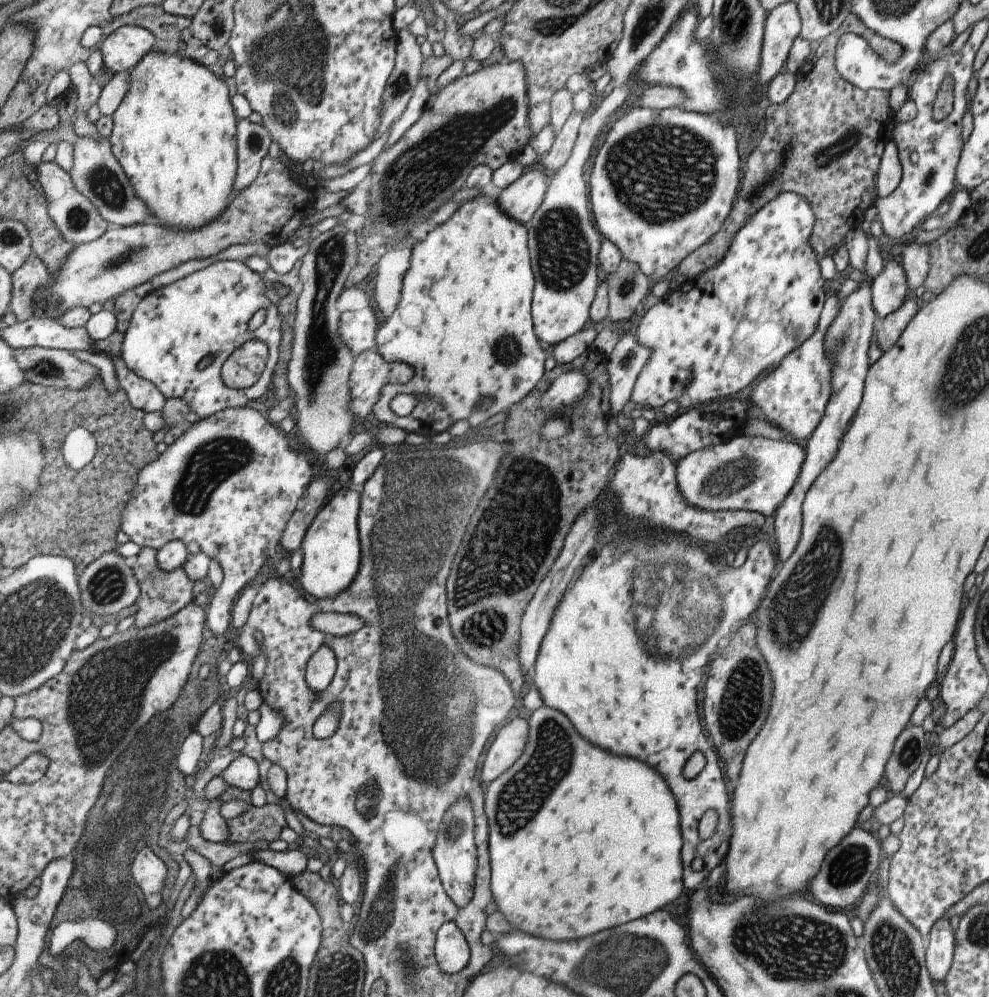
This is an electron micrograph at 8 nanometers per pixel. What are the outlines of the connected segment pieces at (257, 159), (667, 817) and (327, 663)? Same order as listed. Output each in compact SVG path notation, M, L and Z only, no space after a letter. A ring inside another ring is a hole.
M241 118L236 122L235 156L236 170L231 196L239 194L257 177L262 159L268 154L271 140L269 132L259 124Z
M542 705L532 710L529 716L529 738L525 744L523 754L513 762L509 770L505 770L499 778L495 778L485 788L485 816L489 824L489 838L487 838L487 852L490 866L490 879L488 887L496 910L503 914L507 924L515 930L521 930L531 936L547 938L547 940L567 940L567 938L581 938L591 936L595 932L601 932L605 928L613 928L617 924L629 922L633 918L641 918L657 906L665 906L667 902L675 900L681 894L681 860L679 860L679 848L681 848L681 836L679 836L679 818L677 818L677 806L673 802L671 792L667 790L663 778L647 768L645 764L629 758L617 758L613 754L607 754L599 750L597 746L589 744L587 740L579 738L569 720L548 706ZM537 744L539 744L539 788L537 788Z
M325 645L317 647L306 662L304 679L307 686L314 693L320 693L333 678L335 669L336 660L331 648Z

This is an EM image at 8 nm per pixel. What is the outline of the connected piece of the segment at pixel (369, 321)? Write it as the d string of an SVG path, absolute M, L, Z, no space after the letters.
M369 307L353 312L342 312L339 317L339 340L353 356L375 346L375 333L379 327L375 314Z

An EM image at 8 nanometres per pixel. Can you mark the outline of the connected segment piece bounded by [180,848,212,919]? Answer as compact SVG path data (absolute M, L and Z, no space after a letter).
M188 848L184 852L184 859L191 867L191 872L195 875L195 881L188 898L184 901L181 908L180 915L183 919L195 909L195 906L201 899L204 890L209 886L208 877L210 876L210 869L212 868L209 860L191 850L191 848Z

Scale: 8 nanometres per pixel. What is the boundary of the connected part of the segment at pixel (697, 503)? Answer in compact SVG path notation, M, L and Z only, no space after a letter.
M739 434L716 445L696 450L675 460L676 485L681 498L687 505L704 511L724 511L743 509L762 514L773 515L779 503L788 495L795 484L804 459L804 447L797 440L781 440L765 437L750 437Z

